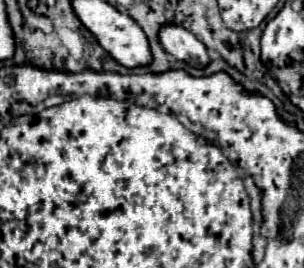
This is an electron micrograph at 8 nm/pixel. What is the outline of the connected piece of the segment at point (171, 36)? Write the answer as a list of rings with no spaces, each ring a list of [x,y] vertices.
[[[172,24],[160,26],[158,38],[168,54],[188,62],[190,66],[206,66],[210,62],[206,54],[206,46],[182,26],[172,26]]]

